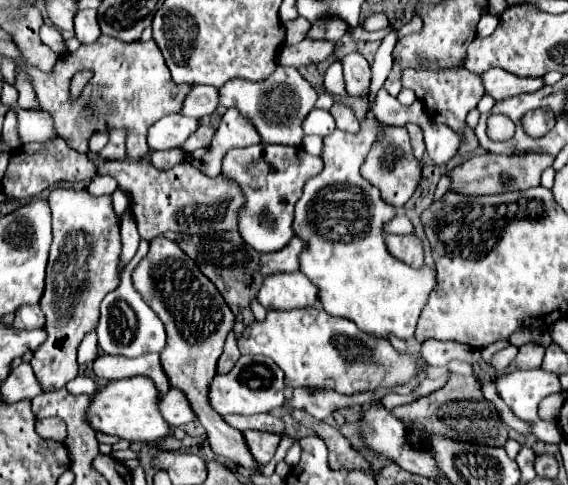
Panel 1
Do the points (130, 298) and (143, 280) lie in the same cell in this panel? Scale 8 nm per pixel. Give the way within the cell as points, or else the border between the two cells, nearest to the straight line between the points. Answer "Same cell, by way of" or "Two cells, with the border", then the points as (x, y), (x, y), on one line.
Two cells, with the border (149, 242), (148, 254), (138, 263), (138, 266), (132, 273), (132, 283), (134, 289), (140, 293), (144, 301), (162, 320), (167, 339)

